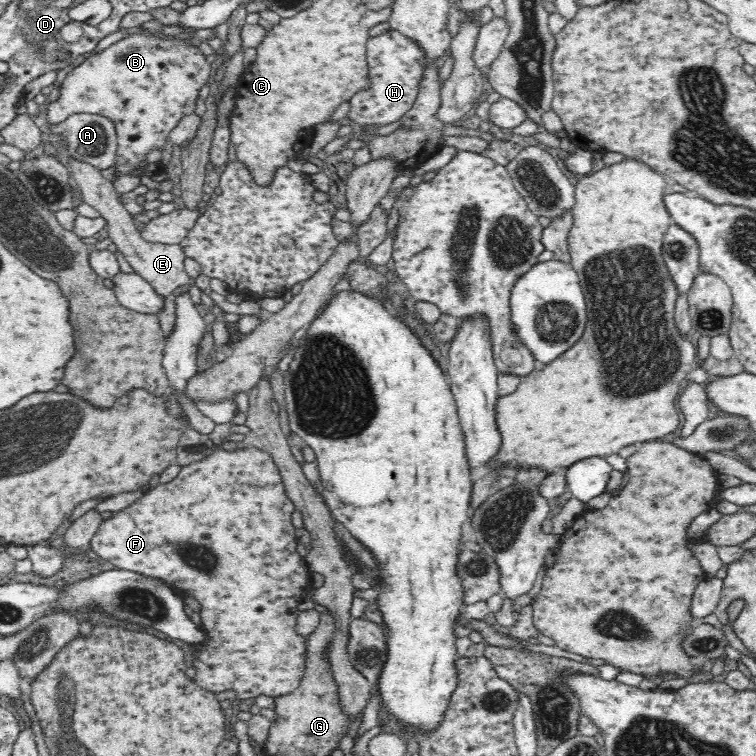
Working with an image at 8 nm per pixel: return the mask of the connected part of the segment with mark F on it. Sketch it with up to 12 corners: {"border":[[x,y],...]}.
{"border":[[268,452],[111,512],[96,556],[198,600],[194,680],[296,690],[312,590]]}

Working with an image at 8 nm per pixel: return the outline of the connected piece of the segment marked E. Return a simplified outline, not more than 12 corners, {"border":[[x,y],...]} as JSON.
{"border":[[68,155],[83,202],[164,298],[190,281],[180,245],[144,240],[99,168]]}

